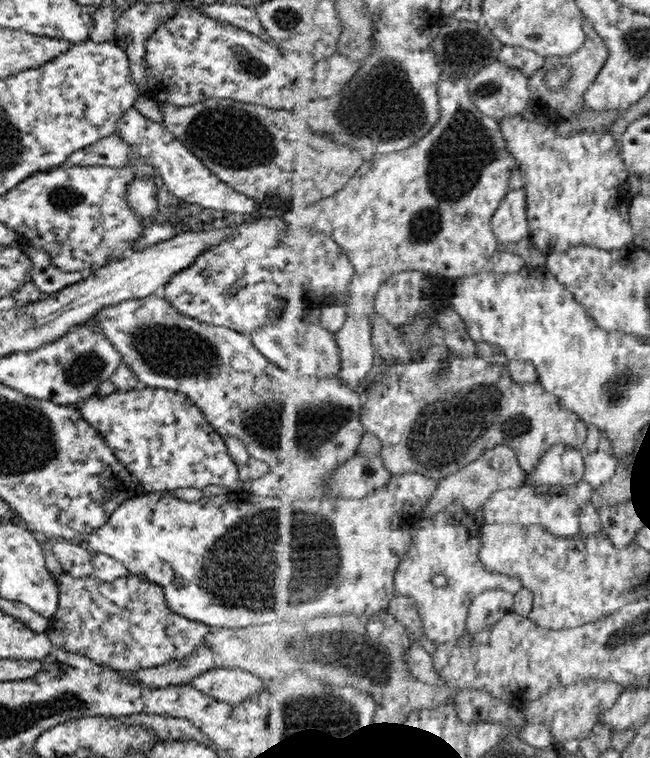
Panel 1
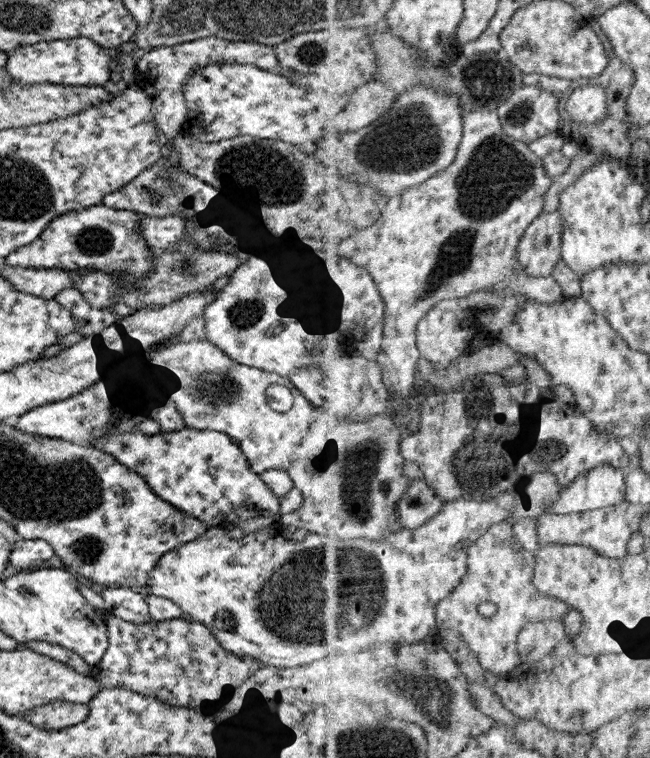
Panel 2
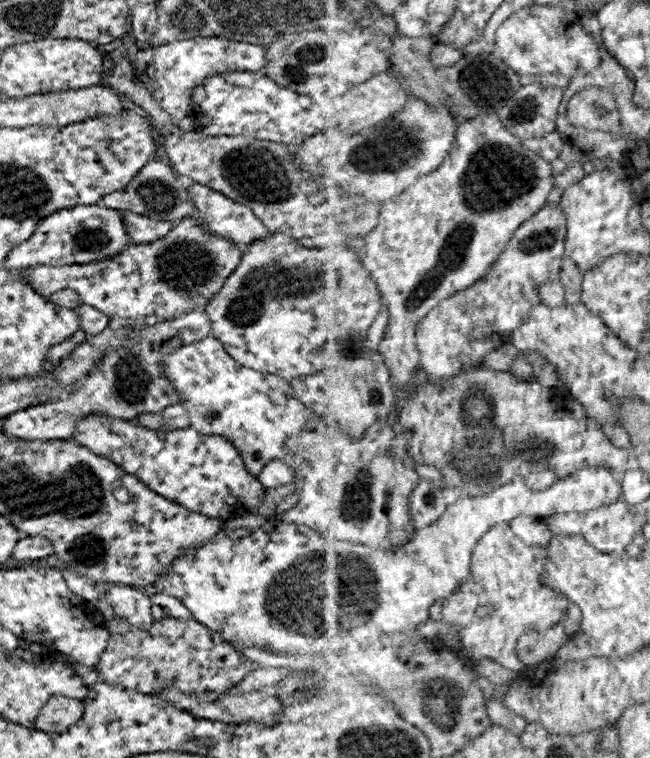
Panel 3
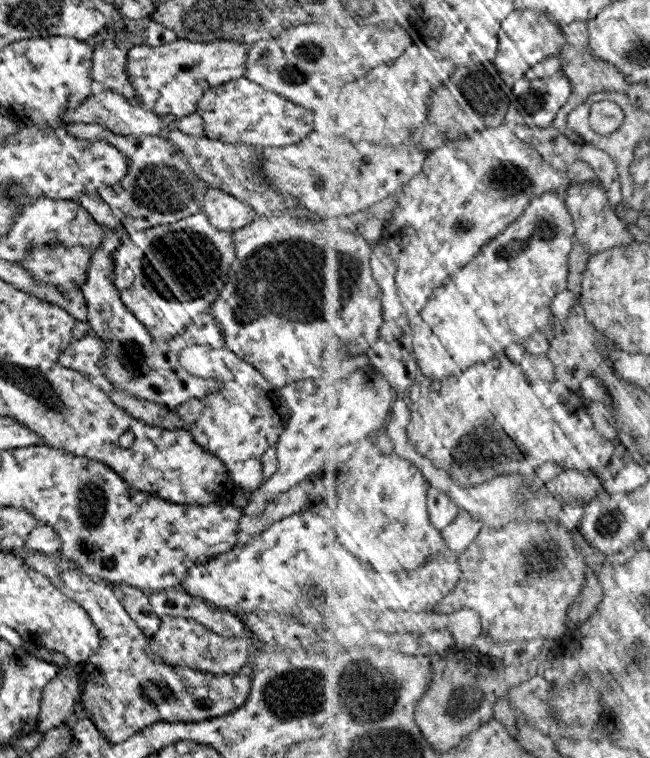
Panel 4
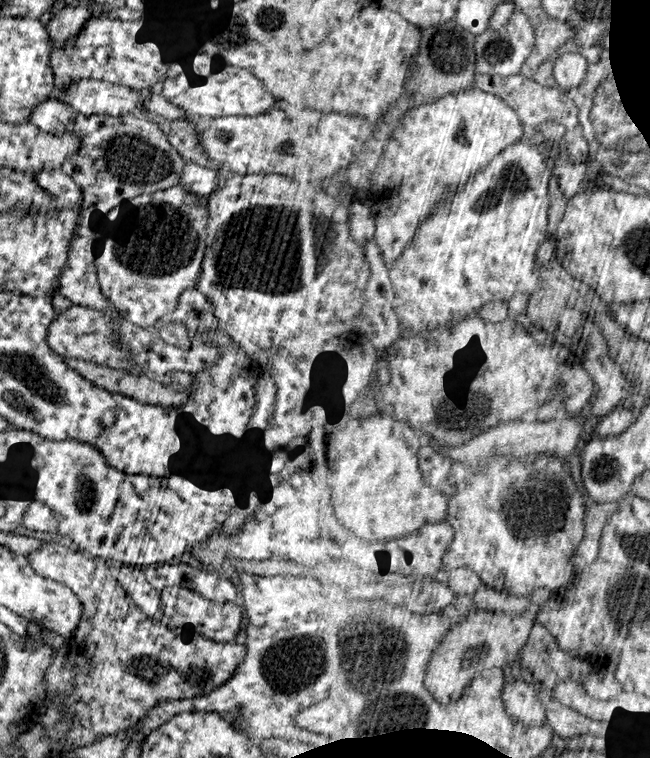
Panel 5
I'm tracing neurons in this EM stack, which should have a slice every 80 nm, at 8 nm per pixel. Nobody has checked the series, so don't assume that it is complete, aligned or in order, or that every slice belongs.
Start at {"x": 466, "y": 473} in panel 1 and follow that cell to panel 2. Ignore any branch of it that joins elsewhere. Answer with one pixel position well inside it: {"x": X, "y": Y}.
{"x": 537, "y": 492}

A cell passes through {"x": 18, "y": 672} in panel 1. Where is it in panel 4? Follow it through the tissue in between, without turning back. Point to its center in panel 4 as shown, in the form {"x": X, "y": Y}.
{"x": 57, "y": 701}

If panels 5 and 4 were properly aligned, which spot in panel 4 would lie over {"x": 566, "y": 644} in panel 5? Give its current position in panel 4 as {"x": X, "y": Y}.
{"x": 565, "y": 693}

